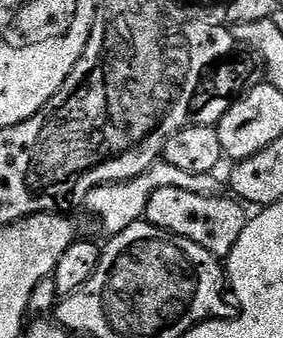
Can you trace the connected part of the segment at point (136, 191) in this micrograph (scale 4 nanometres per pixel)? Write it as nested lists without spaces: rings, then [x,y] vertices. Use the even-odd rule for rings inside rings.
[[[158,160],[151,168],[147,168],[147,172],[143,172],[126,182],[112,182],[87,192],[83,206],[101,221],[102,228],[107,232],[106,235],[112,236],[123,232],[123,228],[131,228],[131,224],[144,219],[147,200],[151,200],[151,196],[155,196],[155,192],[159,188],[183,188],[187,192],[215,194],[222,189],[220,186],[223,186],[222,179],[220,182],[213,174],[183,172],[183,168],[175,168],[163,160]]]

